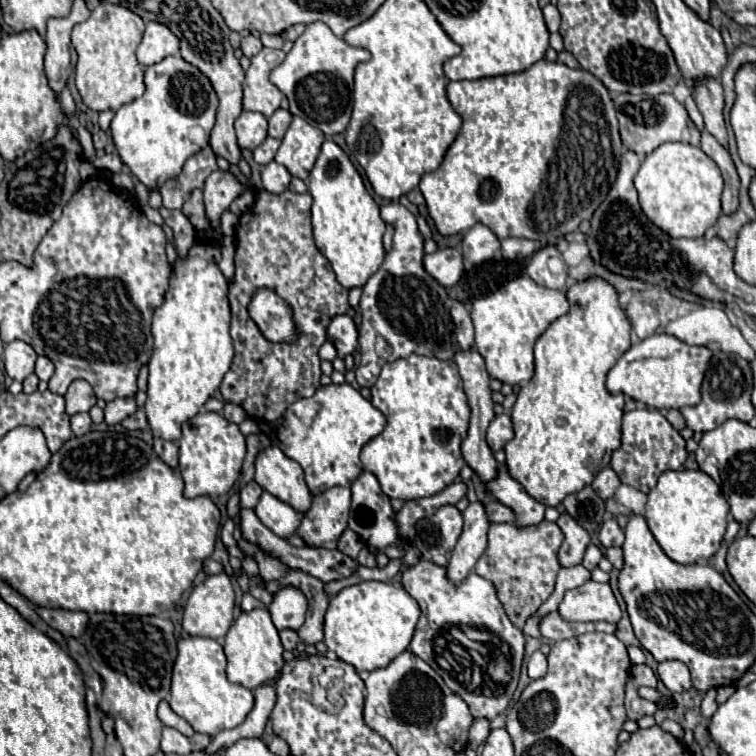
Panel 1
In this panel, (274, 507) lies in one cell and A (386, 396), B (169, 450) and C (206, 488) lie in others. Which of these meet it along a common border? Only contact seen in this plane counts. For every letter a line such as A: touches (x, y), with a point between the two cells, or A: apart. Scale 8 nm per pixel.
A: apart
B: apart
C: apart

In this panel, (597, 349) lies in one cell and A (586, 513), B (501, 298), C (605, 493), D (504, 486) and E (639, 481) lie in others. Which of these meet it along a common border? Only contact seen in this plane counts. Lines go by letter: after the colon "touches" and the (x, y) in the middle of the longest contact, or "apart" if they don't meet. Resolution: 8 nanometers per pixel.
A: touches (574, 492)
B: touches (541, 334)
C: touches (598, 472)
D: touches (523, 486)
E: touches (620, 440)

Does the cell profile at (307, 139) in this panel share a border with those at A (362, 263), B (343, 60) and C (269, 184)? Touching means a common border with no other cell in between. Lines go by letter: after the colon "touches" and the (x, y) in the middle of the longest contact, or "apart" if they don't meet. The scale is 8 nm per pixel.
A: touches (316, 160)
B: touches (312, 125)
C: touches (284, 166)

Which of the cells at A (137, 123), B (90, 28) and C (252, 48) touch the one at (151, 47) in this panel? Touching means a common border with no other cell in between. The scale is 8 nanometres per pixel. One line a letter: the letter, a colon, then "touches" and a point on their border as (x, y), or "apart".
A: touches (162, 59)
B: touches (138, 45)
C: apart

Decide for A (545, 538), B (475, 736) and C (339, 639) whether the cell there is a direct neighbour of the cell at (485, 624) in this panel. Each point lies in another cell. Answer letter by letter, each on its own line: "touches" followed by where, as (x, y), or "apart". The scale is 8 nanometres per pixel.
A: touches (498, 598)
B: touches (484, 718)
C: touches (419, 609)

